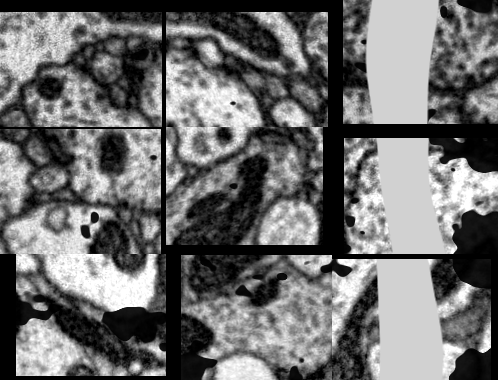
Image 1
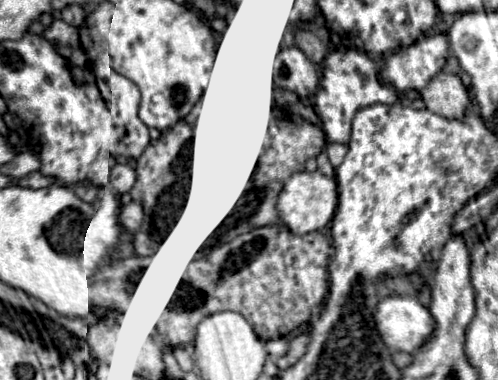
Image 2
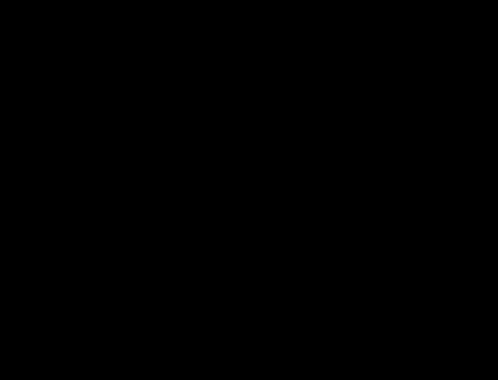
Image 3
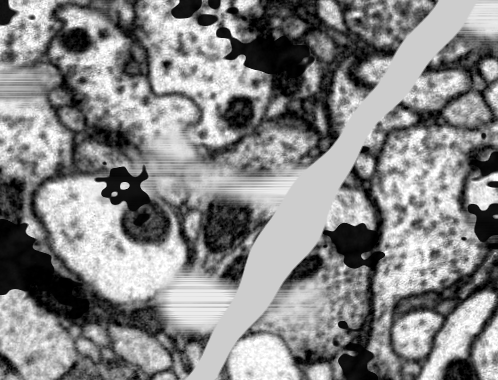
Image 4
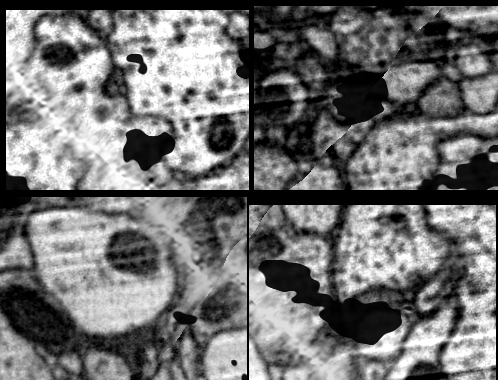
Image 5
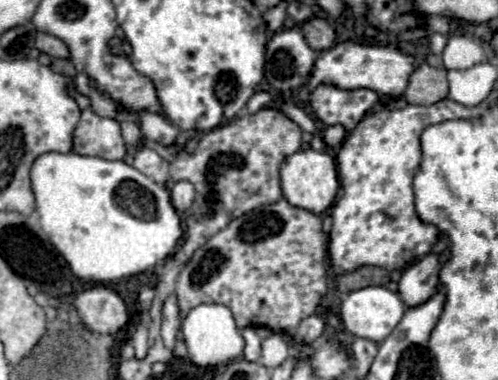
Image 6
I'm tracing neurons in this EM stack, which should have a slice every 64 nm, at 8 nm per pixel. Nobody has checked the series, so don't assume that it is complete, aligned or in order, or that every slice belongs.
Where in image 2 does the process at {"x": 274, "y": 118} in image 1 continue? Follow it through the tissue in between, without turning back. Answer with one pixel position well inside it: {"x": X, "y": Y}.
{"x": 291, "y": 70}

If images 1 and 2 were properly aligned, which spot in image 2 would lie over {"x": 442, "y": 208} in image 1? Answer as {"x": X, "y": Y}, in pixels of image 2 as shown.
{"x": 385, "y": 161}

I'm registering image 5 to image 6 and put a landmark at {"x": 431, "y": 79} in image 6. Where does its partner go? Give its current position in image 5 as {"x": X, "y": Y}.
{"x": 441, "y": 89}

